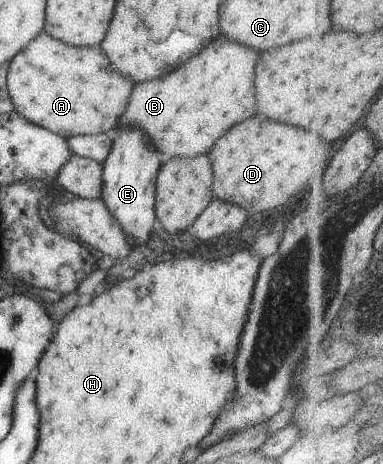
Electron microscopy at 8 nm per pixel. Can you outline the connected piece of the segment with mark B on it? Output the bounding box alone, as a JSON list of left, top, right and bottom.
[112,36,255,164]

